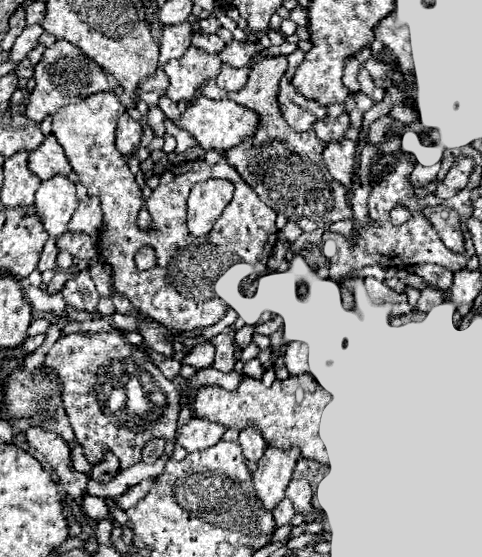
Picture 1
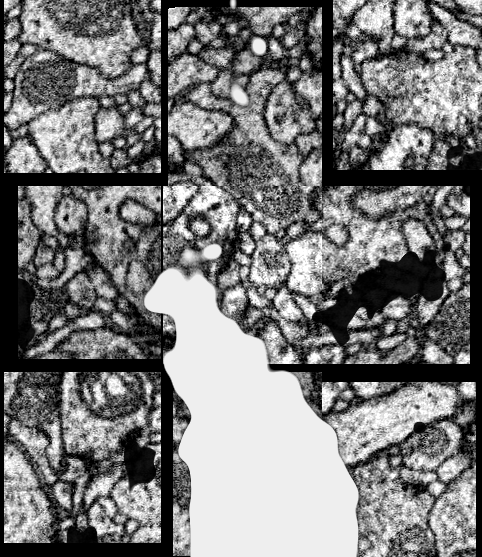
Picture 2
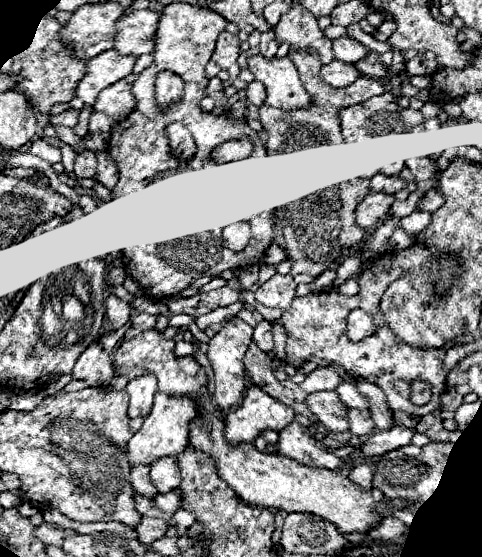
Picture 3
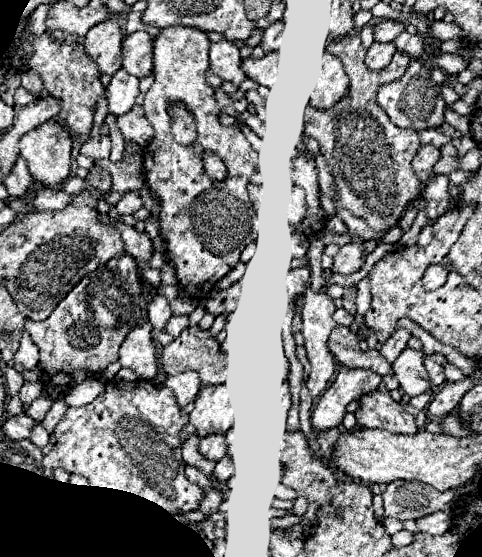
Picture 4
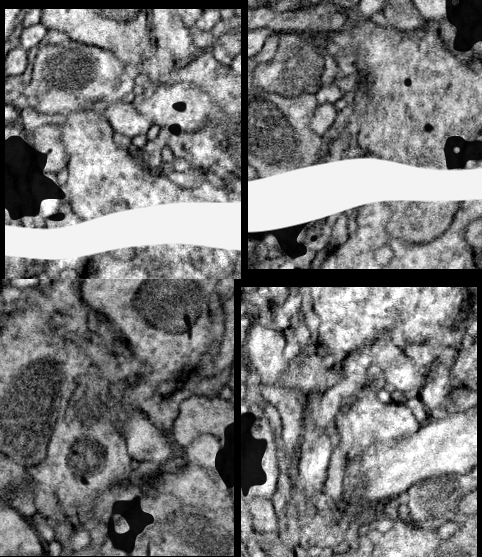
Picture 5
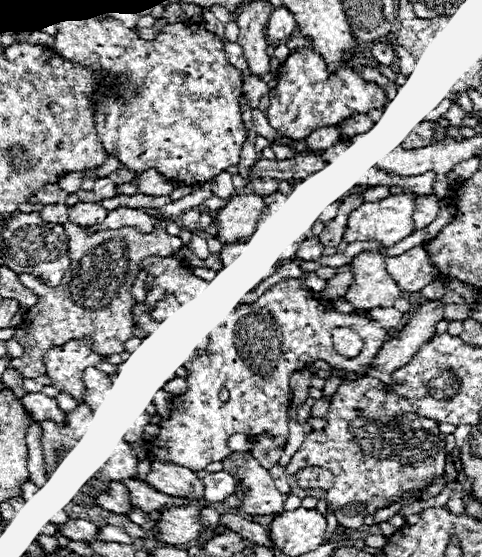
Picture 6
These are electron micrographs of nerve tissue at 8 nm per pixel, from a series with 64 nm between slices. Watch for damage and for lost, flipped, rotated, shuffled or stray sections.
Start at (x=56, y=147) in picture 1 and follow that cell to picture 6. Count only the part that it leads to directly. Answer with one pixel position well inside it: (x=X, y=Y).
(x=169, y=478)

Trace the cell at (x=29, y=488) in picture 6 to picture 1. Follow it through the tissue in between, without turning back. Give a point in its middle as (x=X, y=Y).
(x=30, y=38)

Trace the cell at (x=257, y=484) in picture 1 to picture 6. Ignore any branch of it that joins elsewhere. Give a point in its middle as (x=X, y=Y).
(x=389, y=219)

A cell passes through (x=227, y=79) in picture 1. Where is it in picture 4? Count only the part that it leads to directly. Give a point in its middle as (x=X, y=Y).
(x=377, y=56)

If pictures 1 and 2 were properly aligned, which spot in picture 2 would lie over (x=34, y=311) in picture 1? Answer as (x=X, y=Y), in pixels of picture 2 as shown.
(x=37, y=306)

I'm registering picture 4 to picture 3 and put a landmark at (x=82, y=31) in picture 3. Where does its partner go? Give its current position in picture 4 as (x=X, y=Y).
(x=95, y=54)

